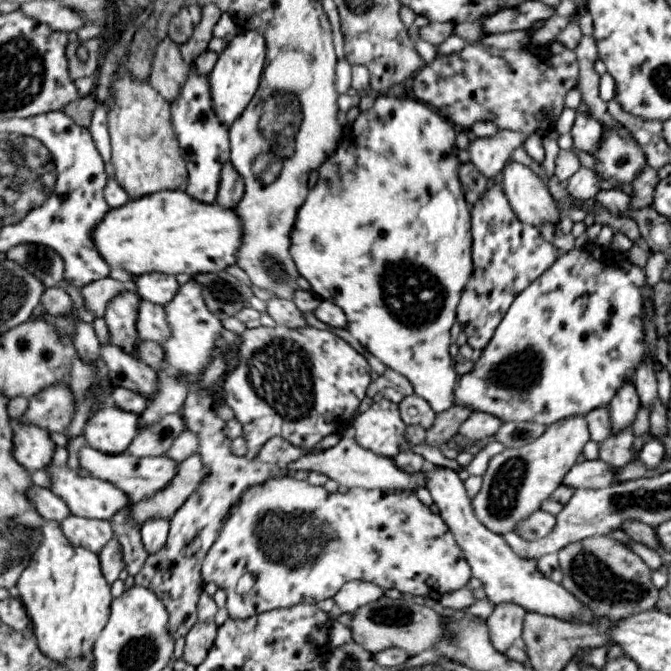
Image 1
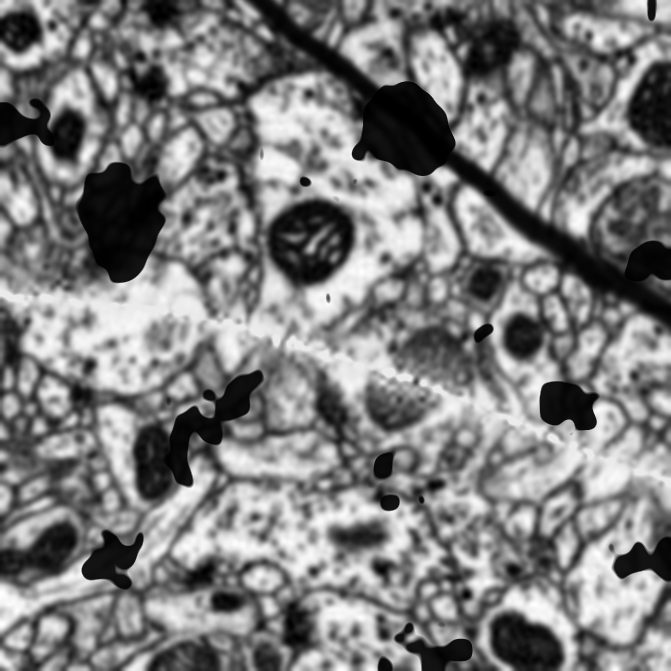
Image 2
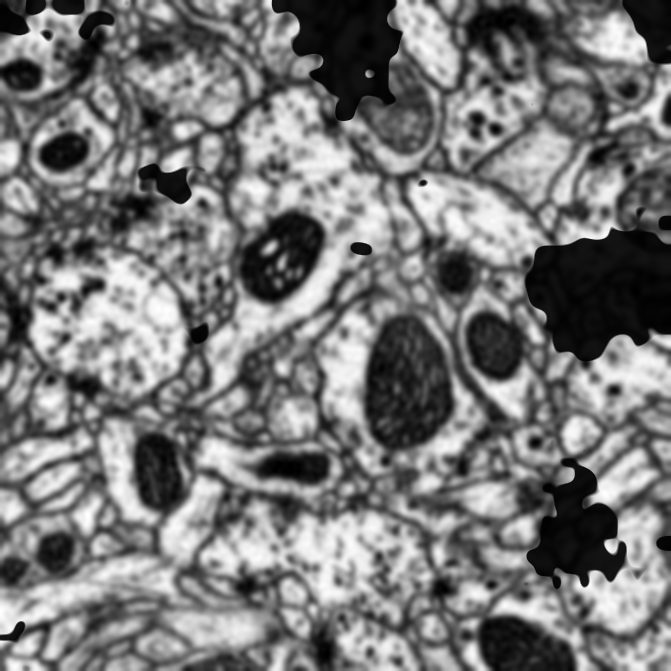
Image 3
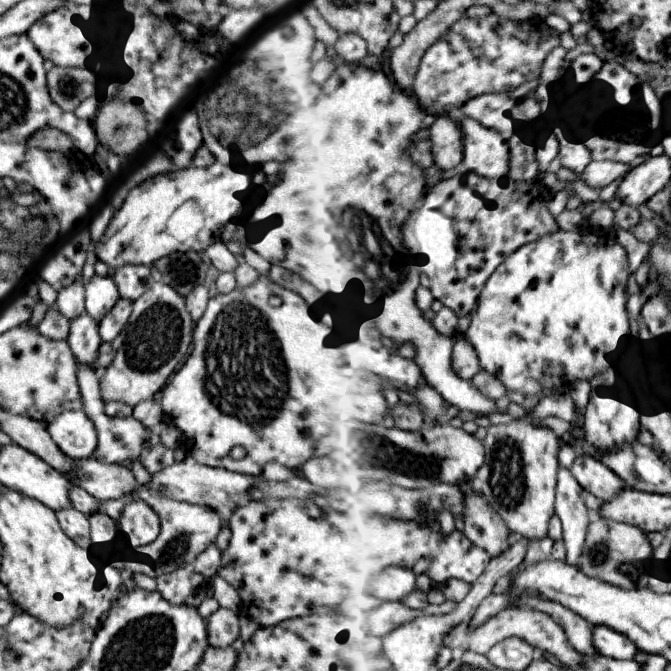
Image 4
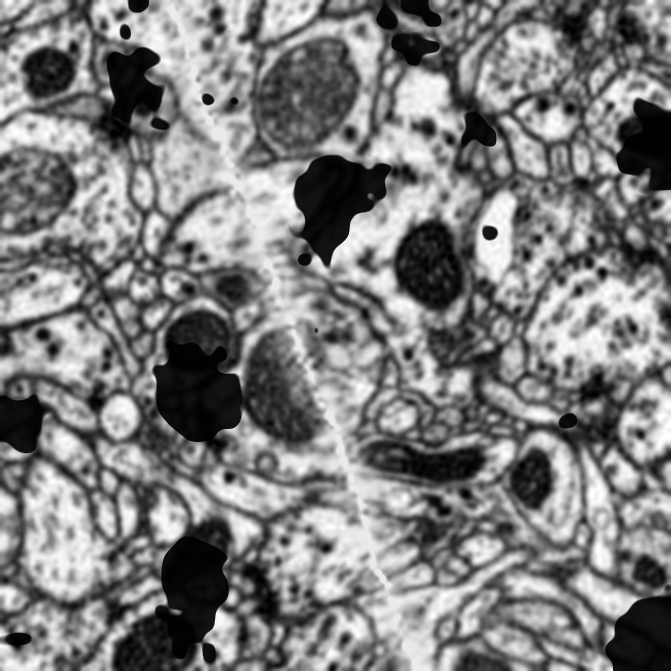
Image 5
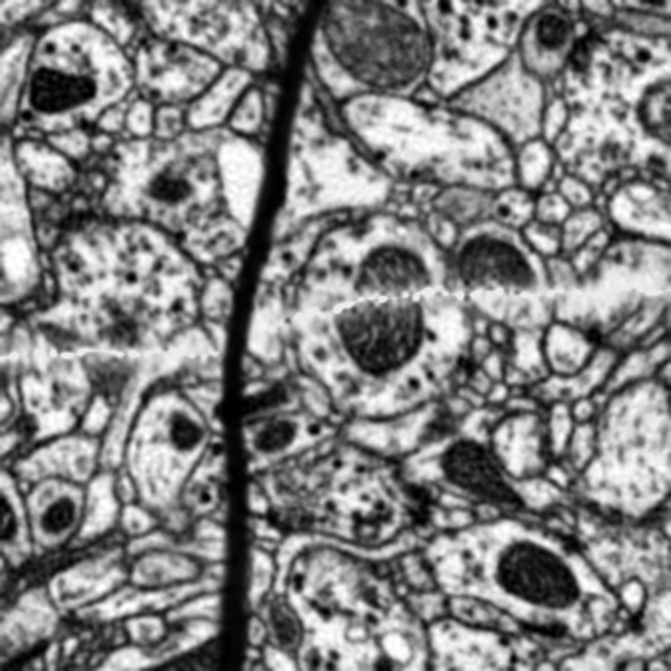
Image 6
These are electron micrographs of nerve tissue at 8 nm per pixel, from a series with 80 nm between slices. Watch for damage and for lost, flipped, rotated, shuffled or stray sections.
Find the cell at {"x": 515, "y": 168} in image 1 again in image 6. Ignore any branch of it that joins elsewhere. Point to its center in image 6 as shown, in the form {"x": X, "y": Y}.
{"x": 210, "y": 110}

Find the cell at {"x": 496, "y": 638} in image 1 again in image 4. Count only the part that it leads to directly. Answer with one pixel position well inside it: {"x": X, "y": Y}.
{"x": 513, "y": 655}

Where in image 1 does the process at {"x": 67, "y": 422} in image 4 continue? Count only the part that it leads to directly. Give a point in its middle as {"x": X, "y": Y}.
{"x": 112, "y": 429}

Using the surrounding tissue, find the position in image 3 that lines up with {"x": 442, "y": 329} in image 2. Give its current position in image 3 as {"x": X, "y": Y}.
{"x": 413, "y": 324}

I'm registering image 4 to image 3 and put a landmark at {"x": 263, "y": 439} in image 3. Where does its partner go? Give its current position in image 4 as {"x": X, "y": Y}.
{"x": 399, "y": 426}

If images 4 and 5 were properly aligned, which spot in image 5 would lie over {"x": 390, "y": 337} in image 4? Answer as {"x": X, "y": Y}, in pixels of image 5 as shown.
{"x": 442, "y": 354}

